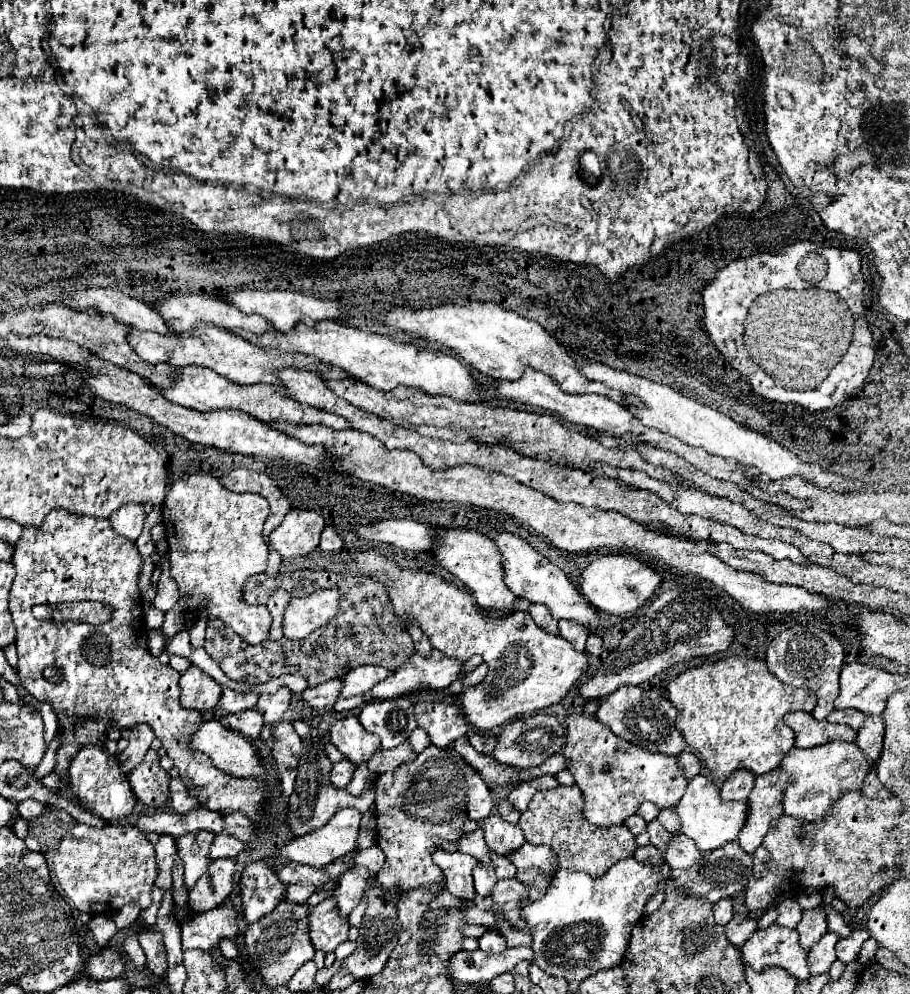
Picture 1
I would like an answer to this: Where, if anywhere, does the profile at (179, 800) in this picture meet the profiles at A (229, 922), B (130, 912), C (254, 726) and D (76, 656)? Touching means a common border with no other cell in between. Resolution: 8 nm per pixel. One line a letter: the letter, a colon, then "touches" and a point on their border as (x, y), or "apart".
A: apart
B: apart
C: apart
D: touches (188, 789)

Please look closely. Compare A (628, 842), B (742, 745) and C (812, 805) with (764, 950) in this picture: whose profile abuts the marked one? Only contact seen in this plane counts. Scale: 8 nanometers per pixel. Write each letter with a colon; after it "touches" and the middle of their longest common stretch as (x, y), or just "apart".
A: apart
B: apart
C: apart

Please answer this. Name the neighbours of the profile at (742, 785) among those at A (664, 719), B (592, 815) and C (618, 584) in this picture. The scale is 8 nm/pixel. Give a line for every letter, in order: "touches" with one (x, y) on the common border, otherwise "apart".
A: apart
B: apart
C: apart

